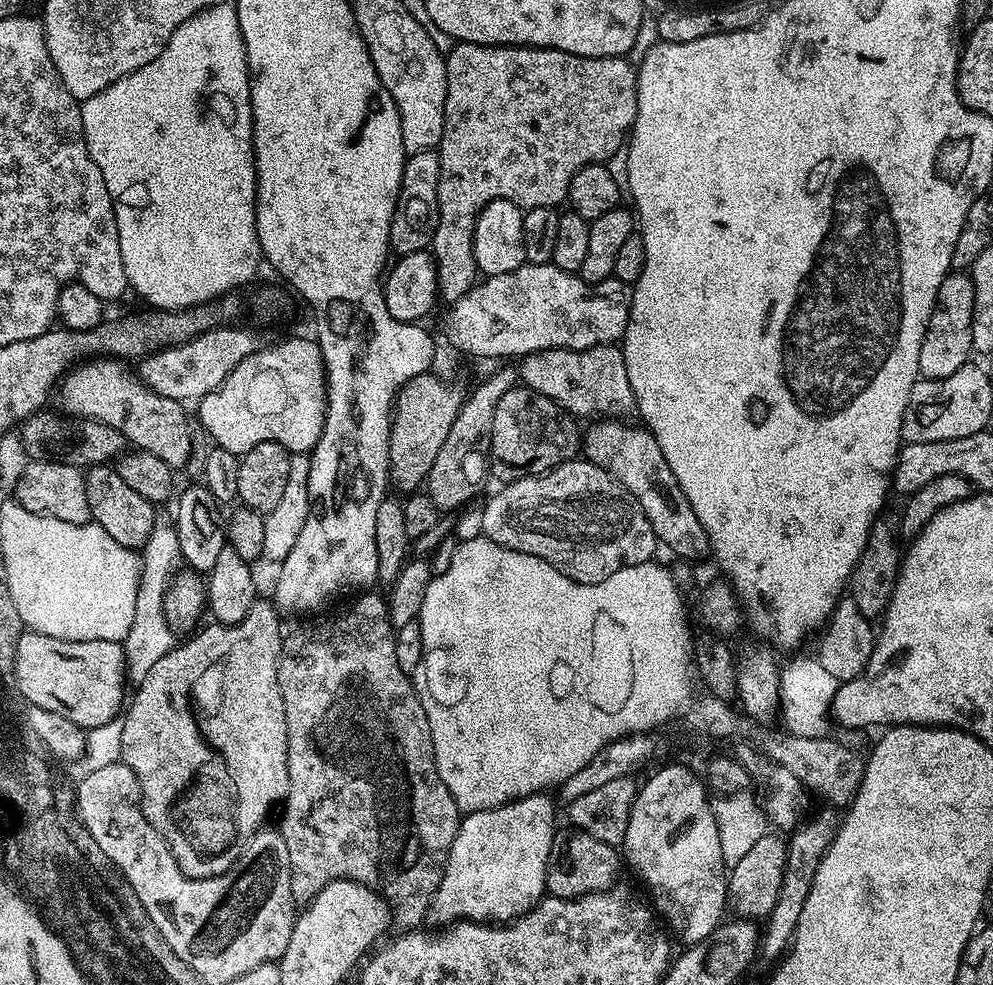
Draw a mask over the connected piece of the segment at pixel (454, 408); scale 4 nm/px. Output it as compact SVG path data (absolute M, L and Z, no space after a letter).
M429 370L404 383L392 409L388 479L391 487L403 494L415 493L416 487L427 481L430 466L434 466L434 458L438 458L438 450L442 450L442 442L446 442L446 434L450 434L450 426L454 426L466 399L466 388L458 381L443 380L434 373Z

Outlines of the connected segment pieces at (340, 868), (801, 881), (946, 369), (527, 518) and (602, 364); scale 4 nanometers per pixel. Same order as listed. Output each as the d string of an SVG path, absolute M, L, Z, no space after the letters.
M368 590L357 600L352 600L348 608L328 616L325 620L312 618L309 624L296 628L283 637L276 669L278 682L282 690L282 706L286 706L286 730L288 731L288 795L282 801L284 817L280 820L278 831L286 842L286 854L290 854L292 867L292 896L297 905L307 905L331 880L353 880L375 888L385 900L394 924L400 930L412 930L429 911L430 897L438 890L442 882L444 867L450 854L450 846L454 846L454 838L460 829L462 813L454 802L450 790L446 790L446 782L438 774L438 766L434 758L434 742L430 734L430 722L426 718L426 710L416 692L413 677L398 666L398 658L394 654L396 637L392 623L388 621L388 602L383 595Z
M824 809L826 810L807 819L787 839L785 845L786 870L783 871L782 888L778 894L778 901L774 904L774 909L765 919L766 928L762 930L758 945L761 959L777 961L788 950L795 937L798 918L801 917L802 906L805 905L806 898L812 889L814 874L817 873L818 866L825 856L825 850L829 848L836 836L836 829L839 828L839 815L833 809Z
M964 270L949 272L942 286L938 286L936 305L930 314L930 322L926 326L926 334L922 338L922 350L918 354L920 375L925 380L937 380L954 374L962 365L969 363L972 351L972 319L974 318L974 282L971 275Z
M586 458L568 460L565 464L557 466L557 468L551 468L549 472L543 472L541 476L524 476L521 480L505 483L501 488L504 489L501 492L494 493L489 498L488 505L483 505L483 535L494 542L498 542L502 546L506 546L510 550L518 550L522 554L530 554L531 556L537 556L546 562L550 562L550 566L554 566L562 574L566 574L571 580L578 581L579 584L597 584L606 578L610 578L610 574L618 574L618 570L622 570L626 566L647 564L655 557L652 555L655 554L656 548L658 549L658 541L652 529L650 518L646 518L642 506L638 506L635 498L609 472L602 470L596 464L591 464Z
M595 344L586 350L551 348L532 352L519 361L518 380L523 387L546 394L574 418L592 416L588 418L623 421L636 412L634 390L630 390L630 378L626 374L624 349L616 344Z

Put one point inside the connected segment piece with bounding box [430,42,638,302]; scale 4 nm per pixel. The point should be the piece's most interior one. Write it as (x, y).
(519, 122)

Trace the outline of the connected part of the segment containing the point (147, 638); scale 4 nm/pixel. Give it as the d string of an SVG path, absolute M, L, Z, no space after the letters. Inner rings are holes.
M166 508L157 509L154 528L140 554L141 570L138 598L135 599L134 622L131 623L131 628L127 632L127 638L122 642L125 671L133 683L140 683L155 662L158 662L172 647L175 647L176 634L165 617L164 594L170 583L170 575L175 573L174 568L176 564L179 565L181 558L173 515L169 509L168 511ZM168 574L170 575L168 576Z

